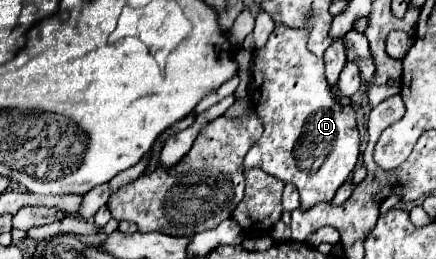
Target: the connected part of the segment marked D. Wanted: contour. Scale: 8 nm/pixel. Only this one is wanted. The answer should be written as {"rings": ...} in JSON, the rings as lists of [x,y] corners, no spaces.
{"rings":[[[276,24],[268,42],[260,50],[256,50],[250,98],[256,112],[264,120],[264,134],[244,158],[244,168],[260,168],[270,176],[294,184],[300,192],[300,208],[310,208],[316,202],[330,202],[334,192],[352,174],[360,154],[356,112],[352,106],[342,106],[334,100],[324,76],[324,62],[314,54],[308,54],[306,38],[308,30],[290,30],[284,24]]]}

